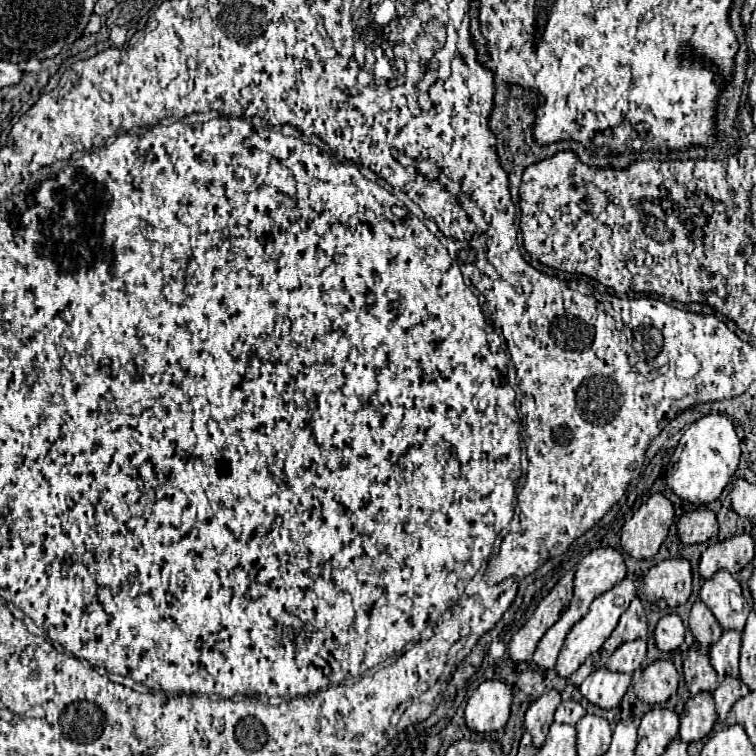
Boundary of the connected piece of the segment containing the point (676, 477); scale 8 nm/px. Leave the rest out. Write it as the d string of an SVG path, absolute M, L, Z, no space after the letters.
M707 414L693 422L681 436L677 446L677 458L667 468L665 480L673 492L691 504L707 504L721 496L737 470L741 458L741 442L737 438L733 422L725 414Z

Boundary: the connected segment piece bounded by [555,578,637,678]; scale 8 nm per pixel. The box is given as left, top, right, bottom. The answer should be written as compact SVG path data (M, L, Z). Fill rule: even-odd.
M625 578L623 582L619 582L617 586L613 586L609 592L597 596L597 598L591 602L589 612L569 630L569 634L567 634L567 638L565 638L565 642L563 642L563 648L561 648L561 652L559 652L557 666L555 666L555 670L557 670L559 676L567 678L569 674L573 674L573 672L583 664L583 660L585 660L587 656L591 656L593 652L597 652L597 650L603 646L603 642L605 642L605 640L609 638L609 634L615 630L615 626L617 626L617 622L619 622L619 616L627 610L629 602L631 602L635 596L637 596L635 582L633 582L631 578Z

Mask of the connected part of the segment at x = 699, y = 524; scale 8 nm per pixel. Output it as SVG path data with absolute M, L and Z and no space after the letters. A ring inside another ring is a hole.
M695 508L695 510L685 512L679 518L677 530L679 530L679 538L683 544L699 544L717 536L719 524L711 510Z

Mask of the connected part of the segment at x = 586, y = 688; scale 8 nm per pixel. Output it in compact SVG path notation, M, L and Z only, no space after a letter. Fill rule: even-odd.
M599 668L583 680L579 692L583 694L583 698L587 698L591 704L599 708L615 708L625 696L629 684L631 684L629 674Z

